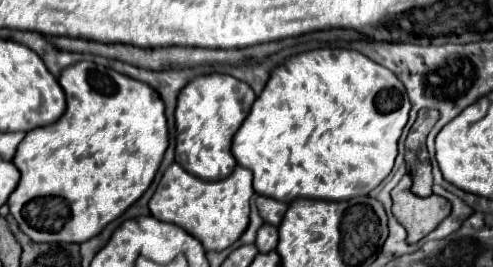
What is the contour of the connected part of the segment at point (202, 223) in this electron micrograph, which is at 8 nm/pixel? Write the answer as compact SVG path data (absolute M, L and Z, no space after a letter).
M171 163L149 201L151 215L159 221L169 221L201 241L205 251L223 251L233 245L249 225L249 201L253 197L251 171L235 167L235 171L221 181L201 181L187 173L181 165Z

